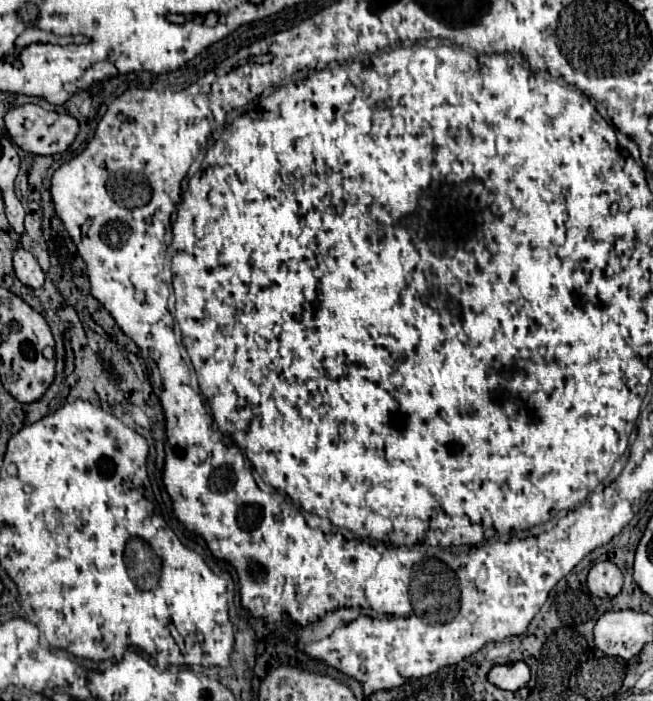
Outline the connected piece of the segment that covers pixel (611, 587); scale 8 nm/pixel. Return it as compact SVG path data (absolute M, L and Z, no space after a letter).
M599 562L589 570L587 588L597 598L615 598L623 588L623 574L611 562Z

